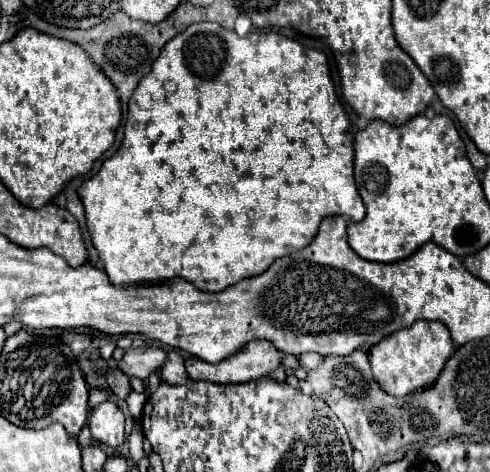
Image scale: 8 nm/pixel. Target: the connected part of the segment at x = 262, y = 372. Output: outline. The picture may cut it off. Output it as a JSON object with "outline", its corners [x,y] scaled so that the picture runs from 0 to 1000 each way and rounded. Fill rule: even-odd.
{"outline":[[[512,722],[496,744],[455,761],[455,769],[422,769],[402,756],[378,761],[386,803],[431,811],[504,811],[549,794],[569,773],[573,748],[545,722]]]}

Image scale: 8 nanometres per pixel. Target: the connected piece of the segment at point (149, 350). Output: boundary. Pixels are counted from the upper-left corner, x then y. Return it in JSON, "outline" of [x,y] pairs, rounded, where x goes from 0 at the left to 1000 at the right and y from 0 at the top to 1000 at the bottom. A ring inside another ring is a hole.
{"outline":[[[263,735],[263,739],[255,739],[255,752],[239,769],[239,778],[263,799],[300,803],[312,786],[333,778],[337,756],[341,756],[337,744],[324,735],[292,735],[292,739]]]}

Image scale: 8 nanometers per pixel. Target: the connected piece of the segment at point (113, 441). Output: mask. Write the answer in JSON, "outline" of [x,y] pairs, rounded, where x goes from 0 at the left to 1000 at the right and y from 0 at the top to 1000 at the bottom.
{"outline":[[[206,854],[182,879],[186,922],[194,934],[239,956],[255,939],[255,883],[235,854]]]}

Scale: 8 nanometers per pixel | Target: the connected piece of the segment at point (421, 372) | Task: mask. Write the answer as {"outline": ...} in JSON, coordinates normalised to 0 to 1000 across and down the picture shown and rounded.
{"outline":[[[851,680],[835,697],[818,697],[786,718],[778,718],[769,731],[753,744],[753,769],[761,786],[761,803],[773,811],[773,820],[806,841],[827,841],[843,828],[855,828],[863,820],[876,820],[896,799],[904,773],[929,744],[929,731],[920,722],[920,710],[912,693],[896,680]]]}

